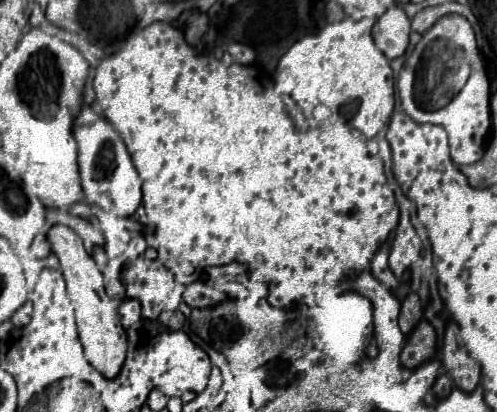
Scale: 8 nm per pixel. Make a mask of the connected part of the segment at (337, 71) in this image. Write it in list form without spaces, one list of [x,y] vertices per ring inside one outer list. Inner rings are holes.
[[[362,20],[354,26],[328,24],[322,34],[302,38],[278,60],[274,84],[282,94],[294,98],[302,112],[308,112],[318,104],[330,108],[346,108],[354,104],[354,118],[370,118],[370,136],[376,136],[390,120],[395,90],[390,64],[374,46],[370,28],[372,20]]]

